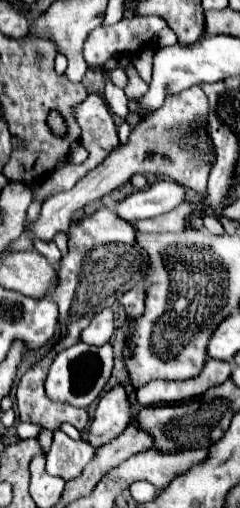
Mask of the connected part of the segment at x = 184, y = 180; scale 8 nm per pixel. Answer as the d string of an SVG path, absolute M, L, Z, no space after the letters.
M193 86L193 88L189 88L189 90L185 90L185 92L177 94L177 96L169 96L159 110L155 110L153 114L149 114L147 118L143 118L137 124L137 128L129 136L129 142L115 148L113 154L109 154L109 158L105 160L105 164L99 164L93 172L83 176L71 190L59 192L59 194L51 196L43 204L39 220L33 222L33 236L41 236L43 240L53 240L53 236L57 232L67 232L69 224L73 222L75 212L79 208L83 208L87 202L103 198L105 194L109 194L117 186L125 184L137 172L167 176L171 180L177 180L177 184L205 196L207 194L207 174L209 174L209 170L213 166L215 156L187 154L187 152L183 152L179 148L177 140L181 136L187 136L187 140L197 138L195 130L191 130L189 124L197 122L197 120L203 120L209 114L207 106L209 104L207 104L205 94L203 94L203 90L199 86Z

